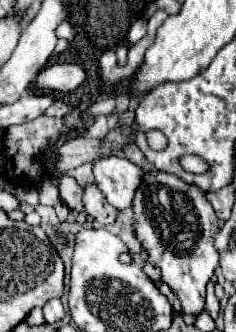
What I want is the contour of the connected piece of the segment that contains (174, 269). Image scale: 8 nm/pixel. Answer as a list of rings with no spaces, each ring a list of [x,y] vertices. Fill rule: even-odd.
[[[147,172],[143,174],[141,186],[137,188],[137,194],[133,198],[133,218],[135,218],[135,238],[139,240],[143,252],[147,254],[147,264],[153,264],[161,272],[161,280],[171,286],[171,290],[181,300],[181,314],[199,314],[203,312],[205,304],[205,288],[209,278],[213,276],[213,270],[219,266],[219,252],[213,246],[215,234],[219,232],[219,218],[215,216],[213,206],[209,206],[209,200],[205,198],[205,192],[193,184],[183,182],[181,178],[169,174],[169,172]],[[145,186],[169,186],[169,190],[181,190],[181,194],[189,194],[193,198],[193,206],[197,206],[197,218],[201,218],[201,238],[197,238],[197,250],[189,250],[189,254],[173,254],[165,242],[161,242],[161,234],[157,234],[157,226],[149,222],[149,210],[145,210]]]

